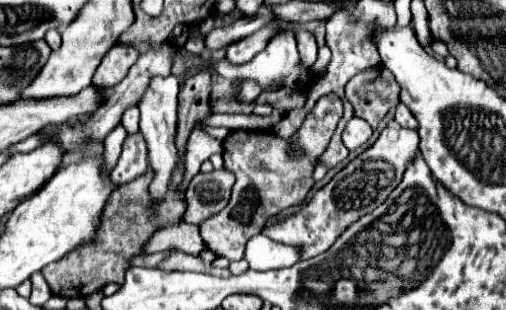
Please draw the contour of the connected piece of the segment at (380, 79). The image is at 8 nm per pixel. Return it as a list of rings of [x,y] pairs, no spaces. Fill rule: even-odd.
[[[381,66],[359,72],[349,80],[345,94],[355,108],[355,116],[367,120],[371,128],[377,128],[385,114],[399,104],[399,84],[393,74]]]

